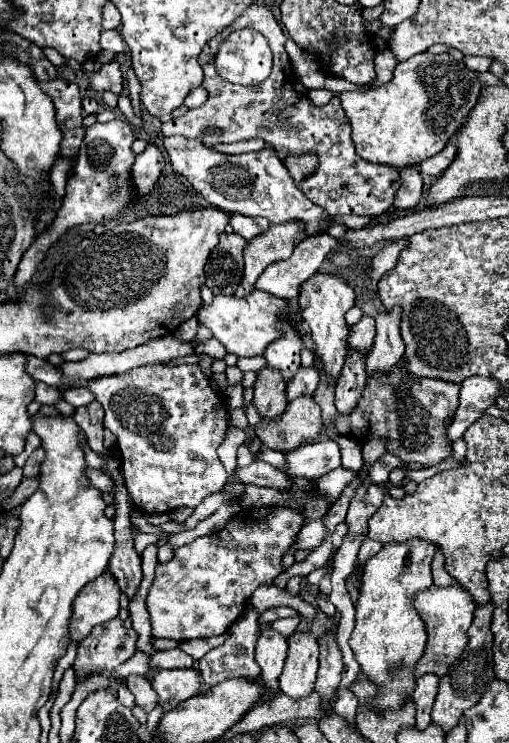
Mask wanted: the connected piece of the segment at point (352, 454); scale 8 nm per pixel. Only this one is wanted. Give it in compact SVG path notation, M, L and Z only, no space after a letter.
M343 435L335 437L335 441L339 443L339 449L341 449L341 465L345 469L351 469L351 471L359 471L361 469L361 445L357 441L351 441Z

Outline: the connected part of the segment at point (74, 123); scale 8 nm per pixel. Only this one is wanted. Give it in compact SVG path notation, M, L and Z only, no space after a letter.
M53 79L53 81L41 81L39 87L45 95L51 97L55 103L55 119L63 133L59 155L63 159L77 159L79 145L85 135L83 127L83 107L81 107L81 91L75 83L67 79Z

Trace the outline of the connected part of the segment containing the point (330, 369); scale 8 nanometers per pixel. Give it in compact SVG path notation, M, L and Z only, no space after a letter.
M315 273L305 285L301 285L299 293L299 315L303 321L307 321L313 341L317 347L317 353L323 361L323 373L337 379L341 375L341 367L347 355L347 335L349 327L345 323L345 313L355 305L355 291L345 283L345 279L337 273Z

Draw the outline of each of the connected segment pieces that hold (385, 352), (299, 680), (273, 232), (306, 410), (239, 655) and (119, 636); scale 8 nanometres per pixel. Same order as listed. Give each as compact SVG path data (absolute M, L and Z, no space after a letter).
M401 309L381 311L375 315L377 335L367 357L367 373L389 371L405 353L405 343L399 333Z
M299 627L291 637L287 637L287 643L289 653L279 677L279 689L287 697L307 697L315 689L315 675L319 667L317 637L309 629Z
M285 221L285 225L271 225L265 233L253 237L245 247L245 275L237 287L237 297L243 297L255 289L255 281L267 265L287 259L295 245L305 239L297 221Z
M299 397L287 403L285 413L277 421L261 421L253 429L263 445L287 453L323 431L321 409L313 397Z
M249 603L245 607L245 613L241 617L237 617L237 621L229 627L229 637L225 639L225 643L211 649L205 657L201 657L197 661L205 685L213 687L229 677L259 677L261 669L257 669L257 663L255 663L257 639L259 639L259 611Z
M121 619L99 625L77 647L77 659L73 663L77 679L85 679L101 669L117 669L135 653L135 641L135 629L127 629Z

